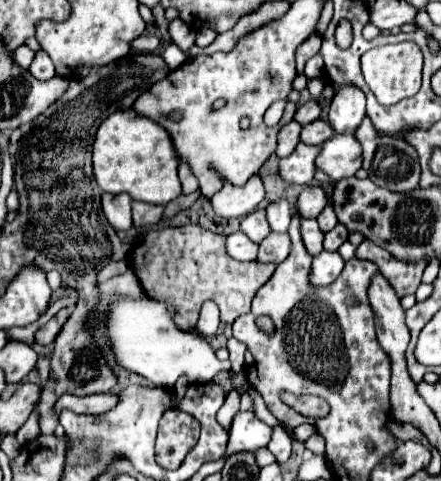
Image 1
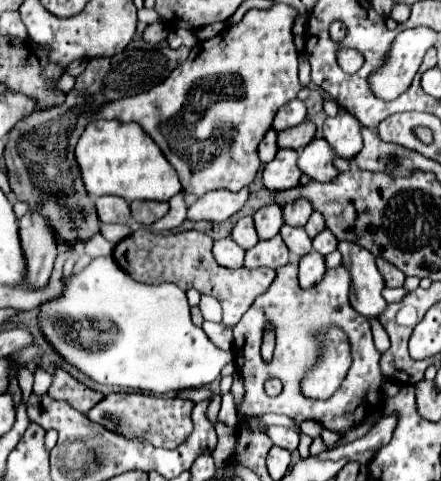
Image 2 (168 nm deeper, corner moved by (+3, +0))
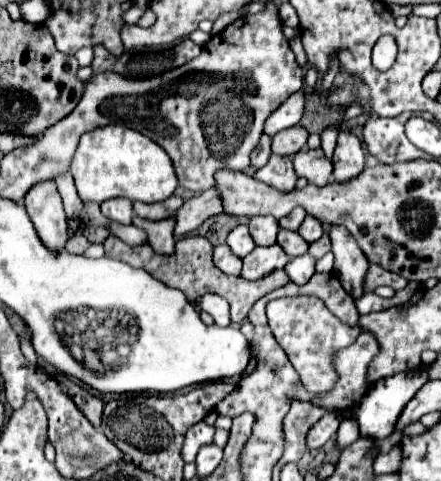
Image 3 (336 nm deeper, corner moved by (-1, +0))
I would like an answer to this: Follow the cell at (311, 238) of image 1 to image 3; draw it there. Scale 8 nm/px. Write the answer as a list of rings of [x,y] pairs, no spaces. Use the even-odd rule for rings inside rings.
[[[280,229],[276,243],[286,251],[288,257],[298,257],[298,255],[304,255],[308,251],[308,243],[296,231]]]

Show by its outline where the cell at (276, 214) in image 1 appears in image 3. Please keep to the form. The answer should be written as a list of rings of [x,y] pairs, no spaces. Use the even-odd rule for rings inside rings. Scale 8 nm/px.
[[[250,217],[248,227],[256,245],[270,247],[276,243],[276,233],[280,227],[274,217]]]

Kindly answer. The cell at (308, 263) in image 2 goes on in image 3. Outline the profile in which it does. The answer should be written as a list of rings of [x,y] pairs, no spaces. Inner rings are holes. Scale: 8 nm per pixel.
[[[300,255],[300,257],[294,257],[292,261],[288,261],[288,265],[284,267],[288,279],[296,285],[304,285],[312,275],[314,275],[314,265],[316,265],[316,259],[314,257],[308,257],[306,255]]]

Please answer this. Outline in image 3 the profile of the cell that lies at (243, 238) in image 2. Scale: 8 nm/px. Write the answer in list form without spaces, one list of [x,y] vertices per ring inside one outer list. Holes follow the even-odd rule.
[[[238,225],[238,227],[234,227],[232,231],[230,231],[230,235],[228,235],[228,247],[232,249],[232,253],[236,255],[236,257],[246,257],[256,245],[254,245],[254,241],[252,241],[252,237],[250,237],[250,233],[248,233],[248,227],[246,225]]]

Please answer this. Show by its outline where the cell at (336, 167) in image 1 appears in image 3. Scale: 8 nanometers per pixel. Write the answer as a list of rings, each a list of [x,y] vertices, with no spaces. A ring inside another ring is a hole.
[[[300,149],[292,157],[292,165],[298,177],[308,179],[316,187],[324,187],[332,175],[332,161],[326,159],[322,149]]]

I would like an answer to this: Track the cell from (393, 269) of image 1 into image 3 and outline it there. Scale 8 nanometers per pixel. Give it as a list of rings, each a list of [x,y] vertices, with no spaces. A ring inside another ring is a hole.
[[[370,265],[370,269],[366,271],[366,277],[364,277],[364,293],[372,293],[380,285],[388,285],[394,291],[398,291],[398,289],[404,289],[408,285],[408,281],[392,271],[380,269],[380,265]]]

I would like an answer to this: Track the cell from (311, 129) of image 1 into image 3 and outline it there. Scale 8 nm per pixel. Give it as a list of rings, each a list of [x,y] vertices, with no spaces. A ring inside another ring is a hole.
[[[294,125],[272,137],[272,153],[292,157],[306,145],[306,139],[308,139],[308,131],[302,129],[300,125]]]

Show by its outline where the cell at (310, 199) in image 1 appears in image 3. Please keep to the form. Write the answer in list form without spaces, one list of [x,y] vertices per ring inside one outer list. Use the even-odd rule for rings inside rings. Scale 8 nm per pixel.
[[[294,209],[292,213],[288,213],[286,217],[282,217],[280,221],[278,221],[278,225],[282,227],[282,229],[290,229],[290,231],[296,231],[298,227],[300,227],[300,223],[302,223],[302,219],[306,217],[306,213],[304,213],[304,209]]]

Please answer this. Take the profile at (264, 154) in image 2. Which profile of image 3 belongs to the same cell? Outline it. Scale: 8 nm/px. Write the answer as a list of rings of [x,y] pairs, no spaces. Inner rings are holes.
[[[262,135],[260,137],[260,143],[256,145],[256,149],[250,155],[250,165],[254,169],[260,169],[260,167],[266,165],[268,157],[270,157],[270,137],[268,135]]]

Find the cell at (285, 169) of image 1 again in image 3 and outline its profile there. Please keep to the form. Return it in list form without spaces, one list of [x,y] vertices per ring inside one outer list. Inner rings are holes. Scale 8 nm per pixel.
[[[270,155],[268,163],[254,173],[254,179],[258,179],[258,181],[262,181],[262,183],[266,183],[266,185],[270,185],[282,193],[288,193],[294,189],[298,177],[292,169],[290,157]]]

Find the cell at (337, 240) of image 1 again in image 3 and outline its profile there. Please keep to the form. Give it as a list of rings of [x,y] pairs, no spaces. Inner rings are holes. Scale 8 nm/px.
[[[322,235],[318,241],[310,243],[310,249],[308,253],[314,257],[314,259],[320,259],[322,255],[326,255],[330,251],[330,241],[328,241],[328,235]]]

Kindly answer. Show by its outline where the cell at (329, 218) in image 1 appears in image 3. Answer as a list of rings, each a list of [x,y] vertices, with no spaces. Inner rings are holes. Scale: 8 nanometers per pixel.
[[[306,215],[306,219],[302,221],[298,233],[300,233],[308,243],[312,243],[312,241],[316,241],[316,239],[320,239],[320,237],[324,235],[324,229],[322,229],[322,223],[320,223],[320,221],[316,221],[312,215]]]

